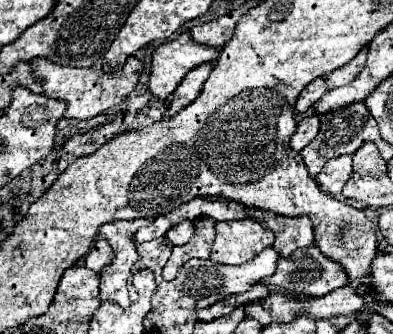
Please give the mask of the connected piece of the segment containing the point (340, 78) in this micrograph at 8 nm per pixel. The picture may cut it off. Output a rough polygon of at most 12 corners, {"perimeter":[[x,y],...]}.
{"perimeter":[[364,47],[350,63],[326,75],[330,89],[352,83],[364,69]]}

